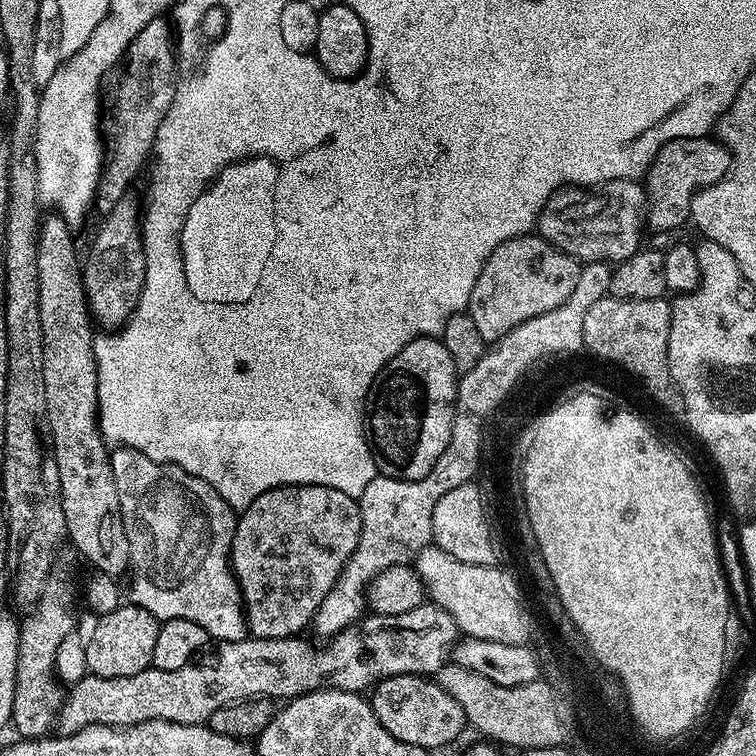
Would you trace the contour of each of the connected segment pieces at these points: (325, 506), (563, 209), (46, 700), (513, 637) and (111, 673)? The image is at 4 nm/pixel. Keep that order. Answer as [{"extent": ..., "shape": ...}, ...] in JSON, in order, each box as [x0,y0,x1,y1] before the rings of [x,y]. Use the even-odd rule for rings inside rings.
[{"extent":[230,484,362,640],"shape":[[[287,484],[285,488],[272,488],[269,492],[262,493],[250,506],[239,513],[236,529],[232,535],[232,554],[230,563],[232,573],[236,581],[240,583],[240,598],[244,606],[244,618],[248,621],[248,631],[258,640],[277,640],[287,636],[296,636],[304,627],[308,628],[313,623],[315,614],[322,604],[330,588],[335,585],[335,580],[342,573],[347,560],[354,554],[358,546],[359,534],[362,530],[362,518],[357,504],[357,497],[350,494],[342,494],[342,490],[334,490],[330,486],[318,486],[317,484]]]},{"extent":[538,180,648,264],"shape":[[[608,180],[599,185],[589,196],[584,196],[585,189],[580,186],[569,186],[555,192],[548,204],[540,212],[538,221],[538,235],[549,240],[554,247],[562,250],[568,256],[573,256],[585,264],[608,264],[629,260],[635,252],[641,251],[640,239],[646,233],[646,209],[648,206],[648,193],[640,180]]]},{"extent":[10,579,74,740],"shape":[[[49,579],[47,586],[44,587],[40,603],[31,609],[30,614],[25,615],[28,617],[20,624],[16,693],[10,724],[13,729],[16,727],[16,736],[25,740],[47,737],[57,727],[60,708],[64,704],[66,695],[65,689],[58,683],[54,673],[58,646],[62,646],[65,638],[73,635],[74,632],[72,628],[72,584],[68,580],[56,579]]]},{"extent":[414,546,528,644],"shape":[[[427,546],[416,554],[414,559],[416,573],[424,584],[431,603],[438,605],[450,618],[454,618],[457,629],[465,637],[486,638],[486,642],[506,642],[507,644],[528,644],[528,624],[524,621],[524,604],[520,601],[520,588],[512,576],[507,576],[500,566],[491,564],[467,564],[458,562],[441,548]]]},{"extent":[84,602,161,678],"shape":[[[124,602],[121,603],[120,607],[103,613],[97,620],[100,621],[93,626],[92,633],[86,636],[84,646],[86,650],[86,666],[91,675],[101,676],[102,678],[126,678],[130,674],[138,674],[142,670],[152,667],[154,642],[158,639],[161,621],[157,620],[154,614],[150,614],[150,610],[140,608],[131,602]]]}]

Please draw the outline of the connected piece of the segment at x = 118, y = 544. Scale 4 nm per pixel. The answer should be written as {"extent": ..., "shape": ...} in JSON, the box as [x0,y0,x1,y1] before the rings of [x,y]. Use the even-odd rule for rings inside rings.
{"extent":[36,214,130,578],"shape":[[[59,214],[45,215],[40,221],[36,238],[36,265],[40,287],[40,317],[42,318],[42,342],[44,361],[42,378],[46,382],[46,414],[52,435],[54,458],[58,462],[58,478],[62,486],[62,510],[66,518],[66,536],[72,544],[93,564],[96,572],[120,578],[129,571],[130,542],[126,542],[124,519],[120,516],[118,490],[112,473],[112,457],[109,445],[100,433],[98,415],[98,388],[96,386],[96,359],[94,358],[93,317],[84,295],[84,277],[81,257],[76,257],[76,244],[72,241],[73,229]]]}

